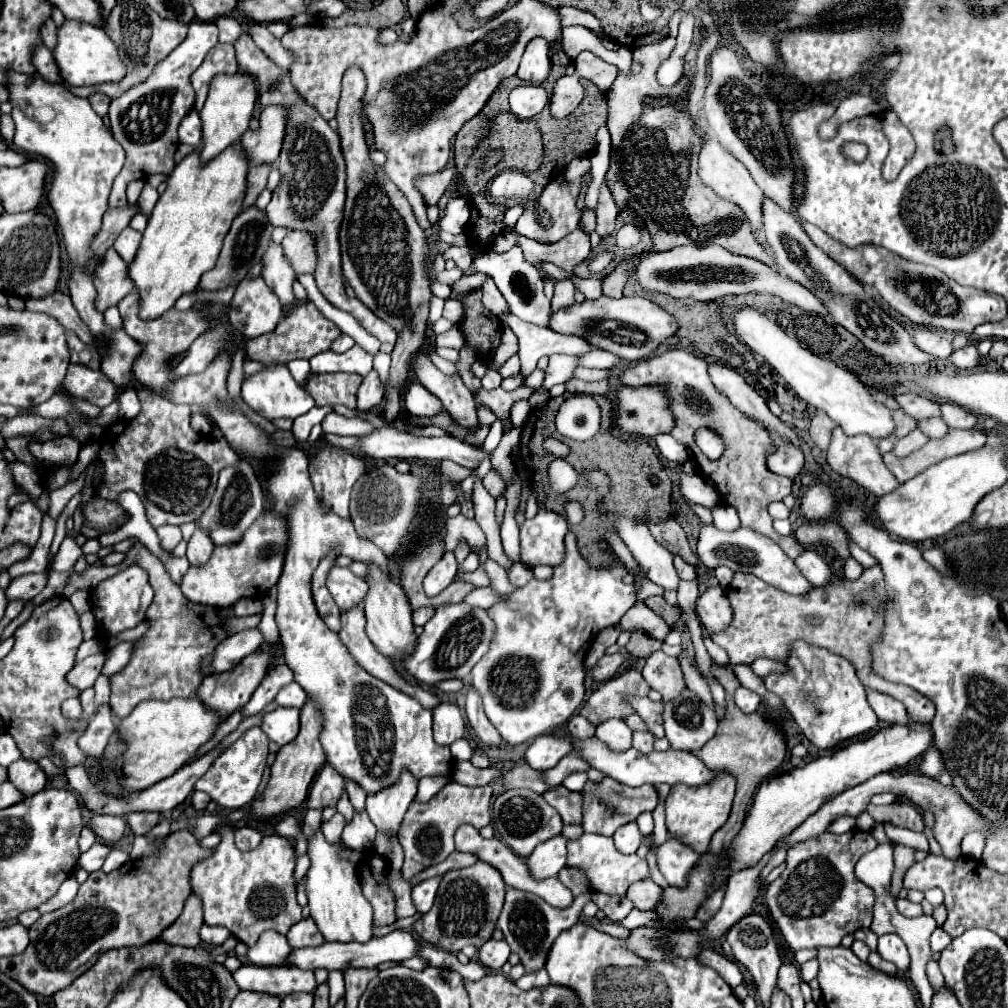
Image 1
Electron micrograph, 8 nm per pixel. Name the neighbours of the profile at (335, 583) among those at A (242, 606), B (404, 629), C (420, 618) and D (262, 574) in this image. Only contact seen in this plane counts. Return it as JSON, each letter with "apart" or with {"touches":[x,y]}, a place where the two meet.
{"A":"apart","B":{"touches":[366,591]},"C":"apart","D":"apart"}

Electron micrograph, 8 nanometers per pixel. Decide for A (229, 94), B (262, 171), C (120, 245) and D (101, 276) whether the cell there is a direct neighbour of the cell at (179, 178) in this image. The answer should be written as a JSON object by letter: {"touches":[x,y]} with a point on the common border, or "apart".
{"A":{"touches":[216,155]},"B":{"touches":[246,186]},"C":{"touches":[137,250]},"D":{"touches":[130,276]}}

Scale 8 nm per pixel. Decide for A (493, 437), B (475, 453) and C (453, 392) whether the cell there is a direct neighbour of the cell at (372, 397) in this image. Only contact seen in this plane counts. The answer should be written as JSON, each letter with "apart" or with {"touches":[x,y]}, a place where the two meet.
{"A":"apart","B":{"touches":[381,383]},"C":"apart"}

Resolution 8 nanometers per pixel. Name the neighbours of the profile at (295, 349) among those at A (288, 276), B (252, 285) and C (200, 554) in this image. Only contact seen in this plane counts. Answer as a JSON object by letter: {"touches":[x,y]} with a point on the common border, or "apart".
{"A":{"touches":[292,309]},"B":{"touches":[268,333]},"C":"apart"}

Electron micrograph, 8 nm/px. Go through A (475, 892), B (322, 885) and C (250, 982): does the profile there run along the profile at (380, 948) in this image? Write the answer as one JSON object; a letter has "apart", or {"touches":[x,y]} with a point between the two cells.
{"A":{"touches":[414,935]},"B":{"touches":[349,942]},"C":{"touches":[297,968]}}

